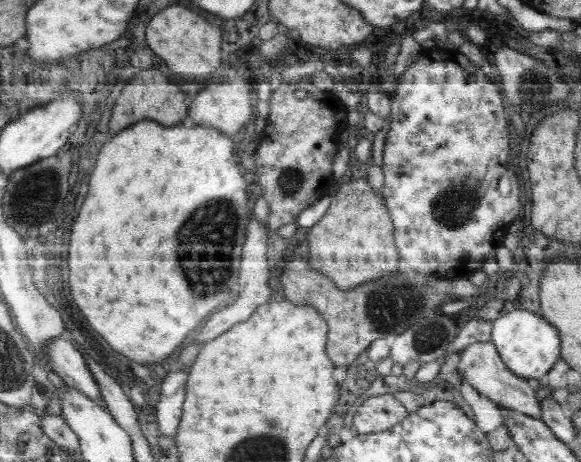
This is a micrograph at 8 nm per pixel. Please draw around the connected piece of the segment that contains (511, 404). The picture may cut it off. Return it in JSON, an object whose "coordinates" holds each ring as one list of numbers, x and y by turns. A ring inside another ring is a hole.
{"coordinates":[[491,340,484,343,473,343,460,351,457,363,457,375,460,383,466,382,476,389,476,392,484,398,488,398,498,408,523,412,525,415,536,418,541,417,542,403,539,399,541,393,537,393,533,382,514,375,501,360,495,345]]}

